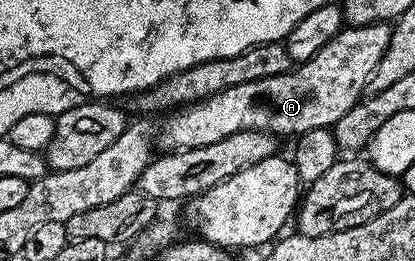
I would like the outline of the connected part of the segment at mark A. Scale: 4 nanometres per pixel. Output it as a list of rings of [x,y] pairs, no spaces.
[[[389,22],[343,28],[330,42],[323,44],[323,48],[319,48],[319,52],[315,52],[311,60],[294,65],[292,70],[279,76],[267,76],[267,80],[251,80],[251,84],[235,84],[235,88],[227,88],[215,96],[204,98],[202,102],[193,102],[190,106],[174,109],[156,131],[156,145],[162,151],[172,152],[203,148],[207,144],[215,144],[215,140],[235,136],[235,132],[240,130],[267,130],[274,136],[296,136],[303,132],[311,132],[311,128],[332,128],[361,101],[366,93],[369,78],[375,72],[379,60],[383,58],[383,52],[387,50],[392,35],[393,26]]]

